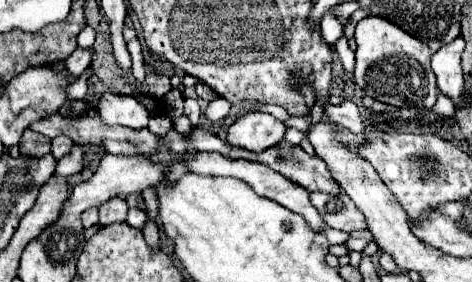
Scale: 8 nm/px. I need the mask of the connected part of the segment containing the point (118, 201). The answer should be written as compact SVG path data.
M111 198L103 206L99 206L99 224L115 224L115 222L125 222L127 218L127 202L123 198Z

